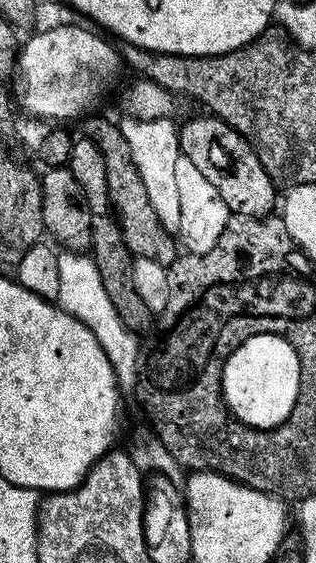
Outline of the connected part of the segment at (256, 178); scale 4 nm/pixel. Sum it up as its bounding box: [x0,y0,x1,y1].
[178,115,280,218]

